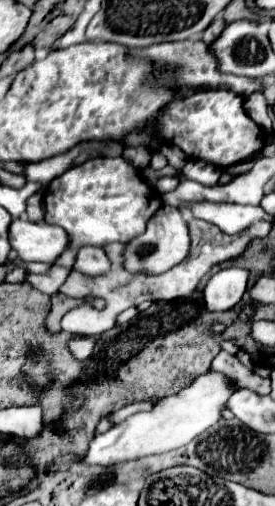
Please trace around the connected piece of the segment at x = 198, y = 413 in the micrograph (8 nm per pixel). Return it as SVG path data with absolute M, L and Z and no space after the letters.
M211 369L205 375L199 375L189 387L185 387L177 395L165 397L161 403L153 407L153 411L131 415L121 425L111 427L103 435L97 435L89 443L89 451L83 461L91 465L115 465L129 459L139 459L145 455L177 449L181 447L181 441L187 443L195 439L197 435L201 435L221 419L221 413L227 409L229 395L233 395L235 389L237 387L231 383L227 375Z

